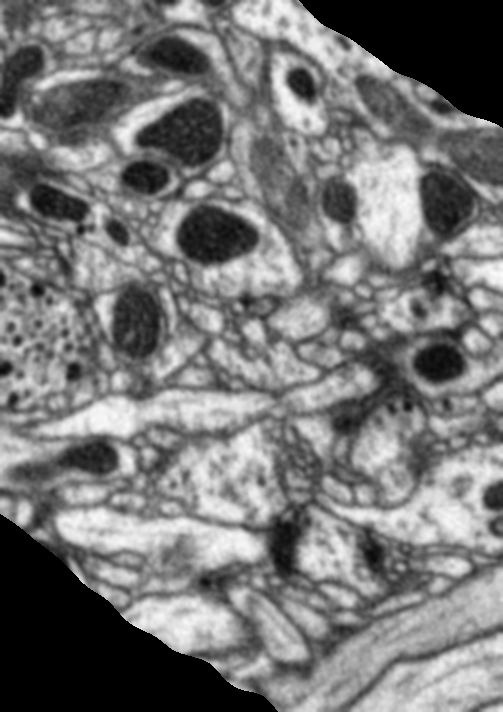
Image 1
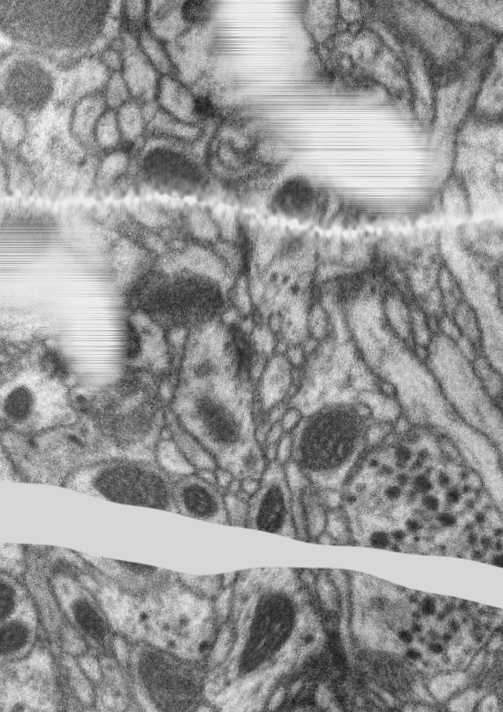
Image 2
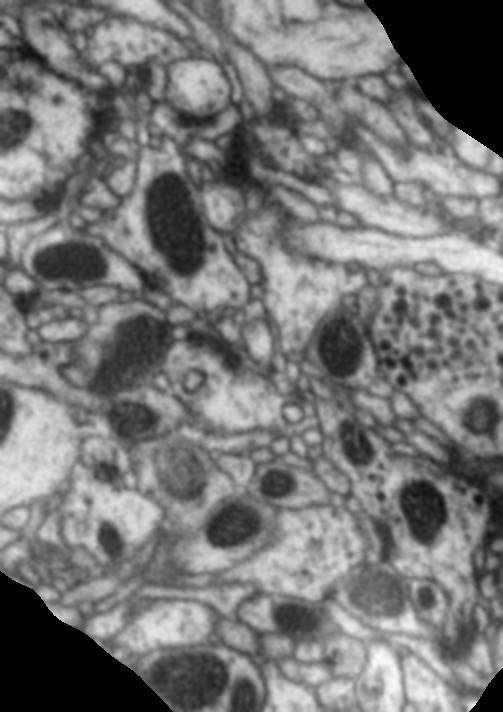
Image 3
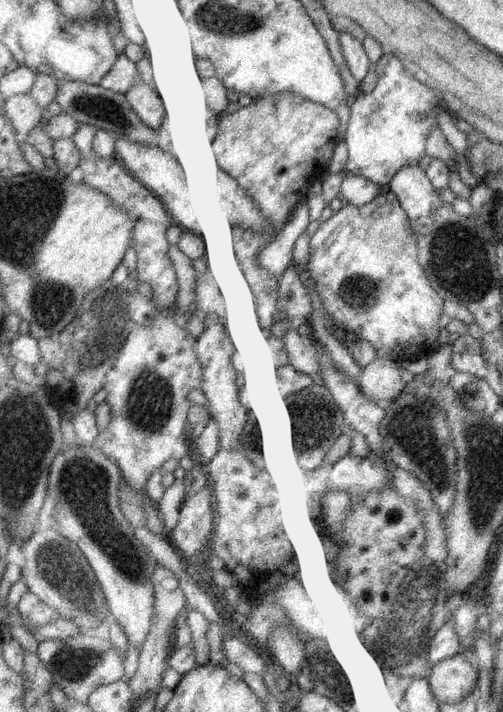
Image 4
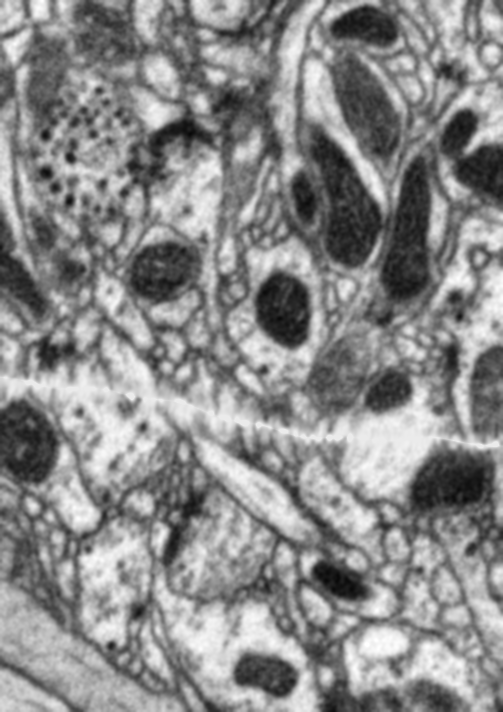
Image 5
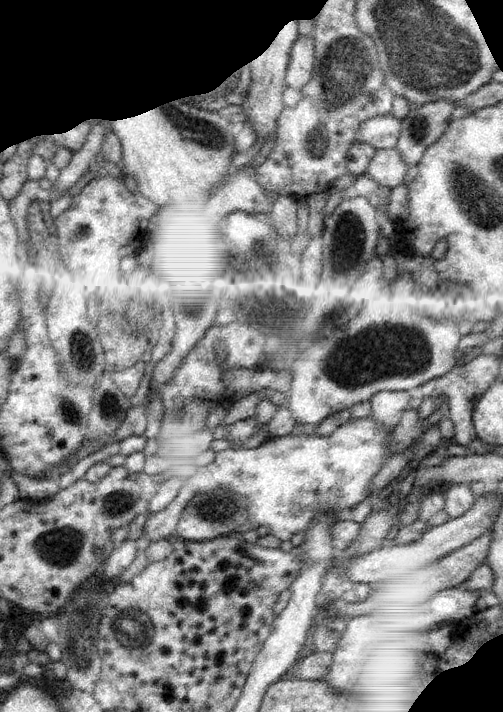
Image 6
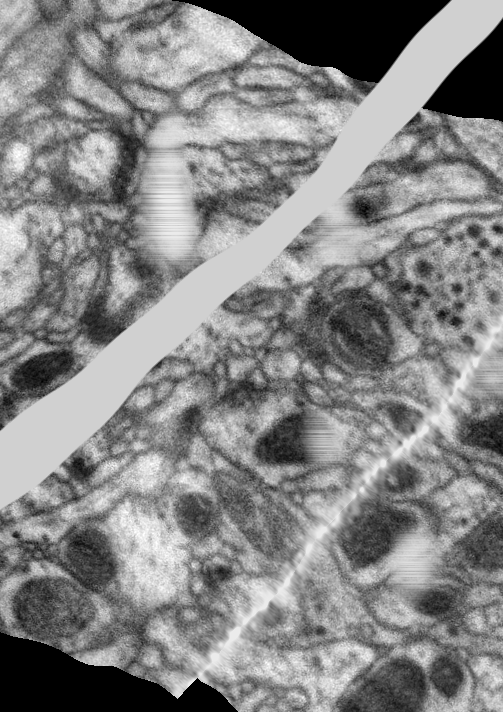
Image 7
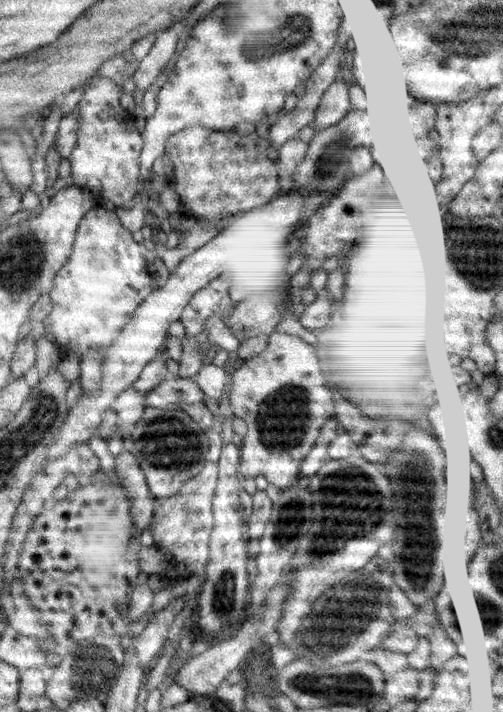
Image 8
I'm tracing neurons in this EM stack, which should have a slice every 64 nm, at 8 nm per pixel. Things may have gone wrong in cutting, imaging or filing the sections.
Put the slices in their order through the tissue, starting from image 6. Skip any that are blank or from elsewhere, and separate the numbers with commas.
6, 3, 2, 7, 1, 8, 5, 4

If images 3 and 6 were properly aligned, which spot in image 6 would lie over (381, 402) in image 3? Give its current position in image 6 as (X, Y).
(160, 536)

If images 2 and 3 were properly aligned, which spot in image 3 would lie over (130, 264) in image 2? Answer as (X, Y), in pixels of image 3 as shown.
(79, 355)

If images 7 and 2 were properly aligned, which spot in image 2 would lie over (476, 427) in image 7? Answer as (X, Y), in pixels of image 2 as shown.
(270, 584)

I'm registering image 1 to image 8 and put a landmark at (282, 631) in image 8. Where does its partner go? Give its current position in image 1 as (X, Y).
(49, 140)

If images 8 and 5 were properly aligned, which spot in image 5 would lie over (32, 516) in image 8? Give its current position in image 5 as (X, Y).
(32, 203)

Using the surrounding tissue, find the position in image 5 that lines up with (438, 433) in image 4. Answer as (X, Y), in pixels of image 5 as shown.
(41, 268)

